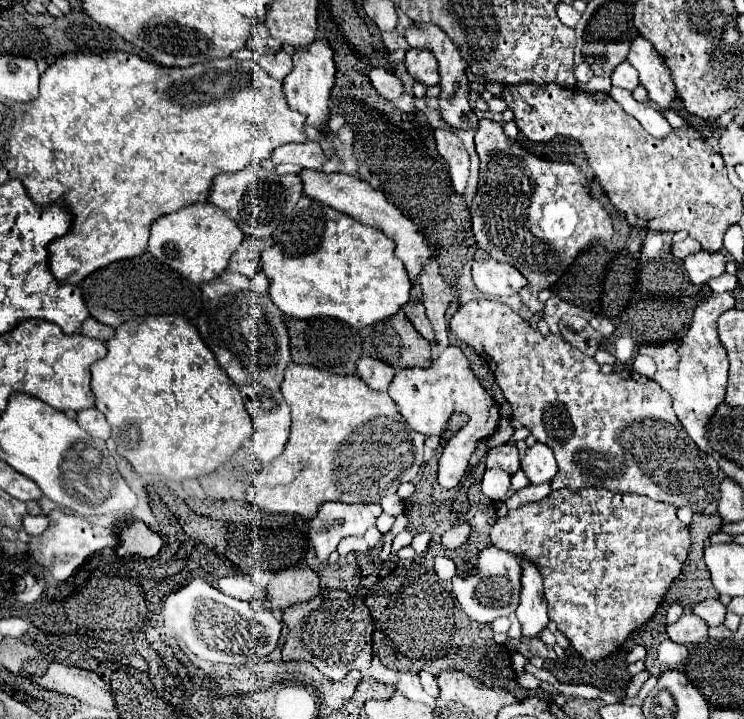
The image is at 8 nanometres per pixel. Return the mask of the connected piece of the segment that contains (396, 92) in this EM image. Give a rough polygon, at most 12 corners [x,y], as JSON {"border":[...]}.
{"border":[[376,67],[370,71],[374,89],[384,99],[404,93],[398,75]]}

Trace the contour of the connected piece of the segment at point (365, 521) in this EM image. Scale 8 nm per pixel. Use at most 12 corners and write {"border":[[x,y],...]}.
{"border":[[324,503],[308,539],[328,557],[338,541],[364,535],[380,505]]}

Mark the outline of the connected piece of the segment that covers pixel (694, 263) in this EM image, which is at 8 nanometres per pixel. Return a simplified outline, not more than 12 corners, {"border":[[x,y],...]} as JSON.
{"border":[[696,251],[684,259],[690,281],[722,275],[722,253]]}

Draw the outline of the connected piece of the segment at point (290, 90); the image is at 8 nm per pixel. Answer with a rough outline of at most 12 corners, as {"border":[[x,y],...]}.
{"border":[[326,39],[296,47],[288,105],[324,129],[334,87]]}

